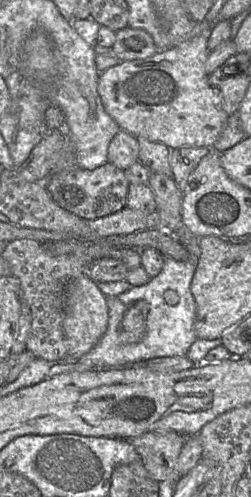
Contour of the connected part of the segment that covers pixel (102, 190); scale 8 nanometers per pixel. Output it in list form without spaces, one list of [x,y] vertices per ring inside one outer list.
[[[108,162],[93,170],[71,168],[60,171],[45,180],[45,189],[57,205],[87,220],[105,217],[123,209],[129,185],[124,170]]]

